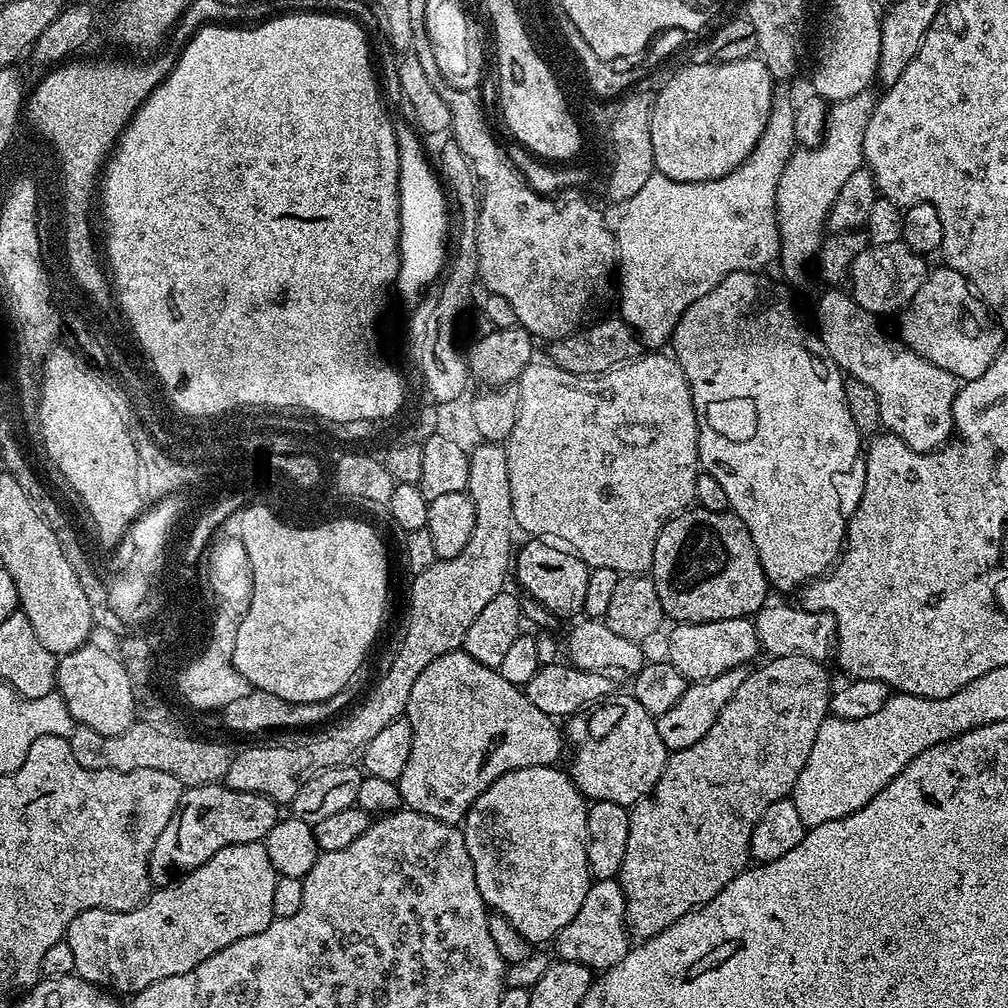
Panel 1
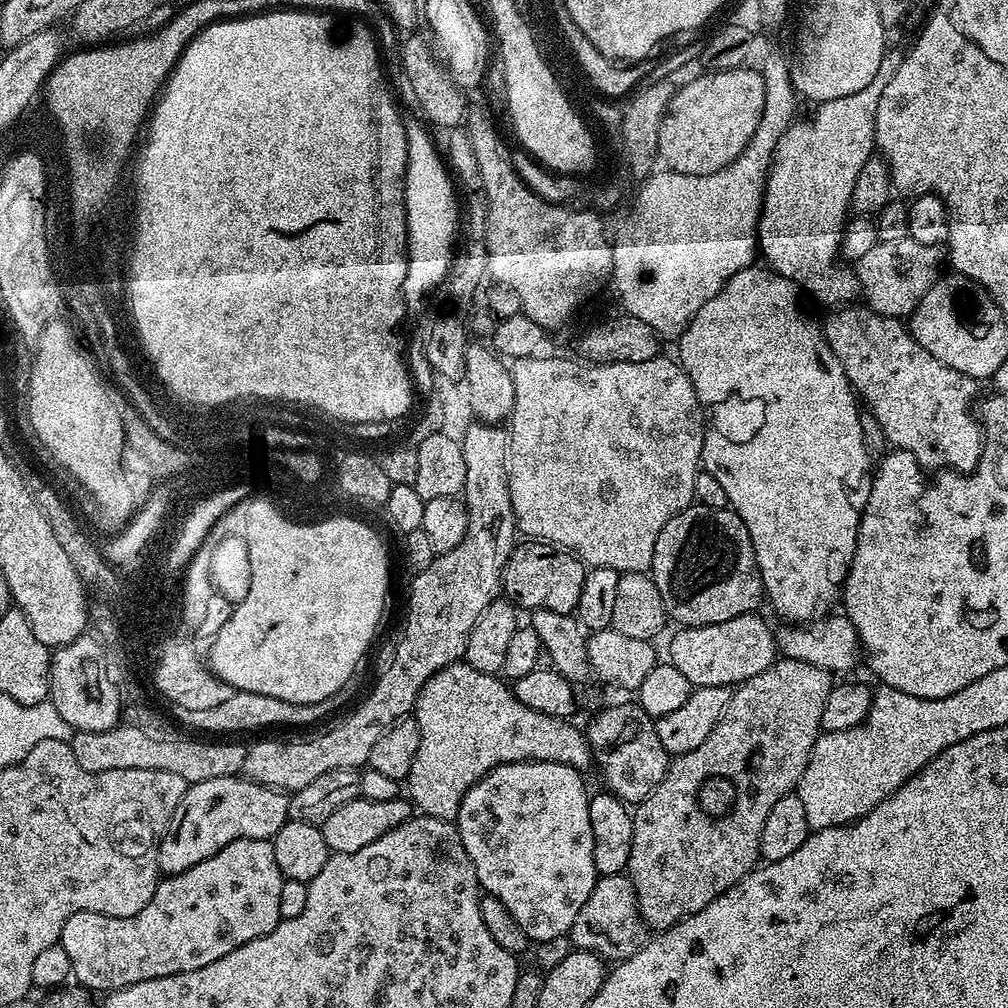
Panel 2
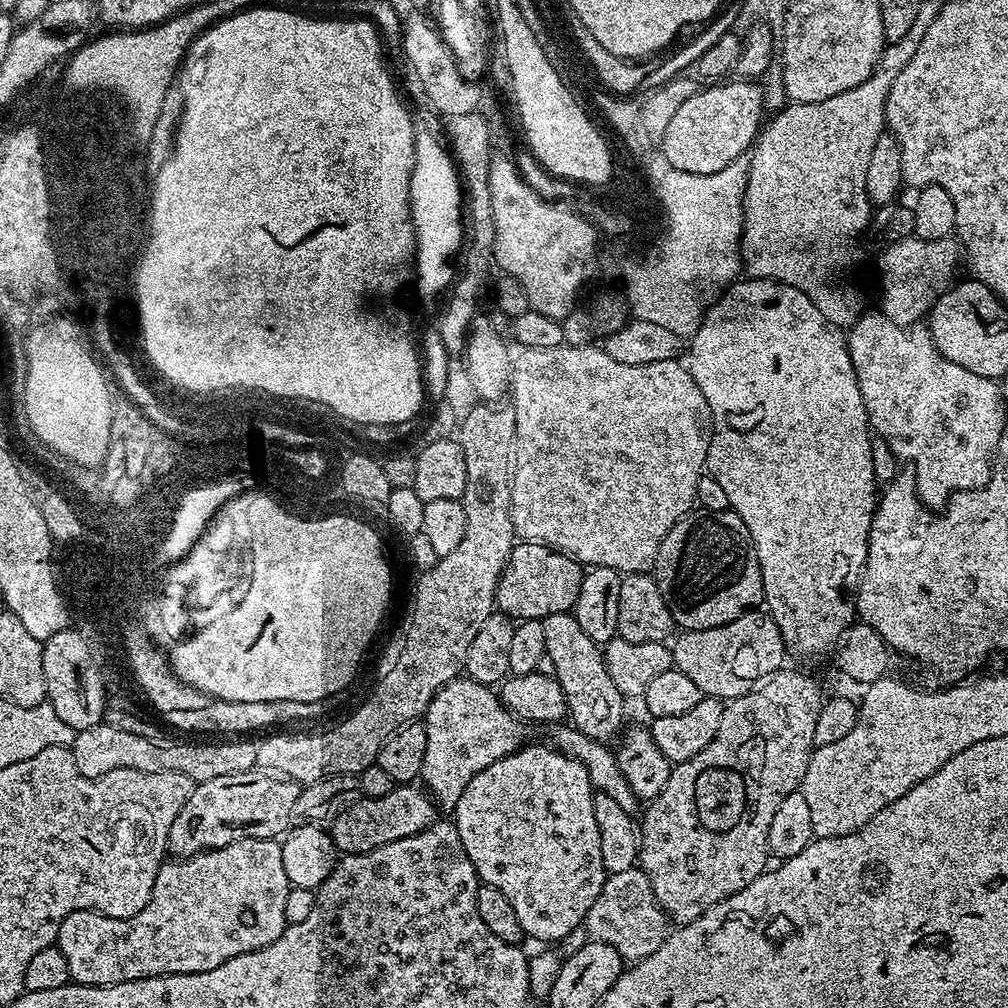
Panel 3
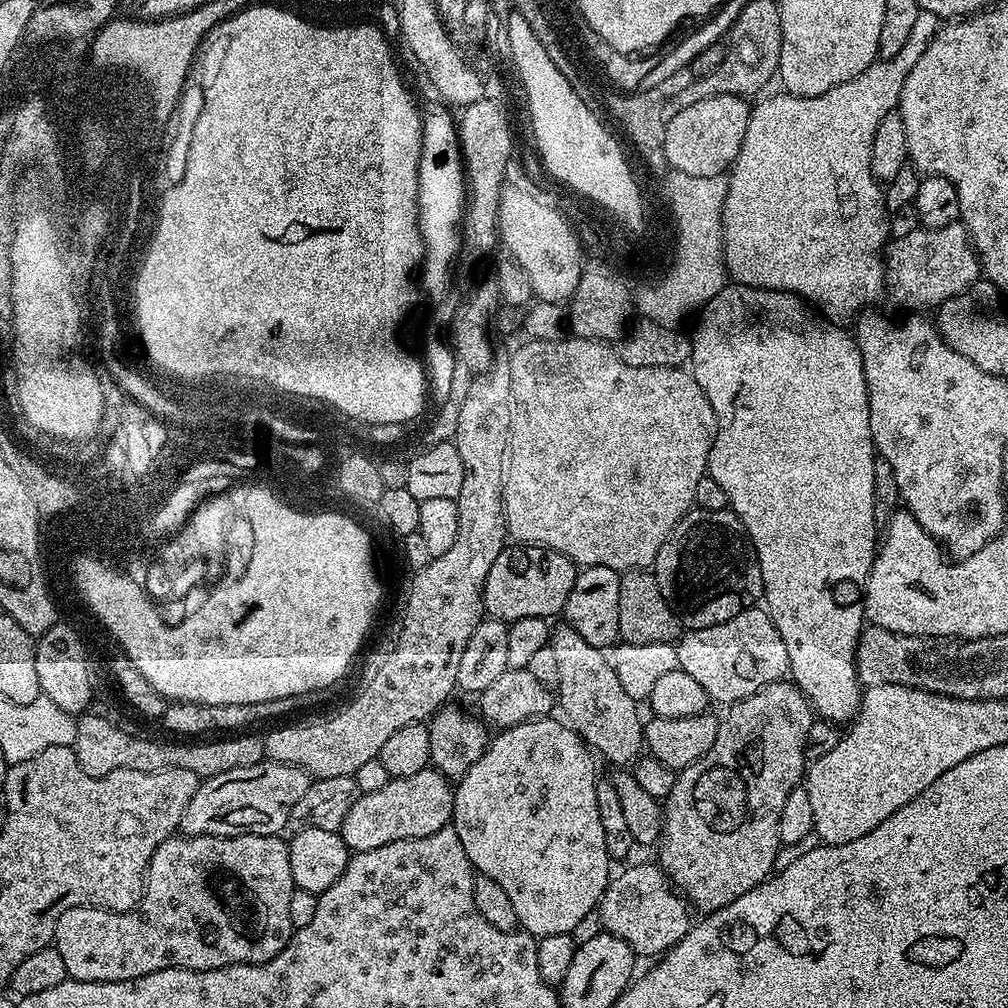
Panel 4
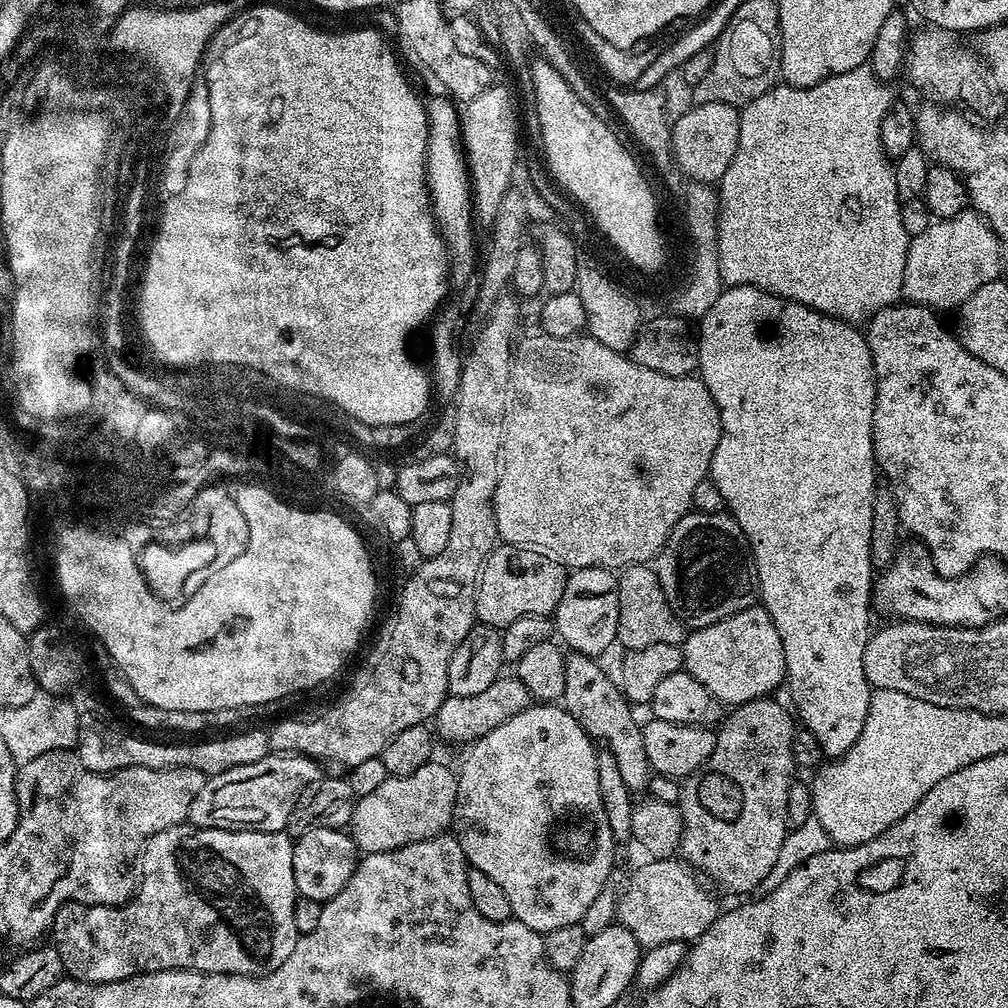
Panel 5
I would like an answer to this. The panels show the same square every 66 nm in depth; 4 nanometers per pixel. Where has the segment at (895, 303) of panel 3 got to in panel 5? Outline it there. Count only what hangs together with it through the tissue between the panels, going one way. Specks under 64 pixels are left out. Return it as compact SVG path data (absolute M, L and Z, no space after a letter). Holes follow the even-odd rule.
M965 210L954 214L954 218L946 218L945 220L936 220L929 228L927 228L922 234L911 237L908 242L908 253L906 254L906 266L904 270L904 277L902 278L902 296L909 304L920 304L924 308L931 308L933 310L941 310L940 308L952 308L951 310L959 309L962 302L966 302L966 298L970 298L970 294L974 294L974 290L978 290L978 286L982 286L986 282L997 279L1001 275L1000 272L1000 259L1002 259L1002 253L1000 250L1000 240L992 232L992 227L987 224L975 210Z

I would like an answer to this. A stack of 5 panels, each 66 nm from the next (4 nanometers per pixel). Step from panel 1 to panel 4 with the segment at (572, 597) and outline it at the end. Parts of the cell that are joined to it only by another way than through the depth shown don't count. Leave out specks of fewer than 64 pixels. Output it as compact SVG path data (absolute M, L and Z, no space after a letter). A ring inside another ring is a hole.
M506 546L494 558L494 566L490 566L490 574L486 574L484 587L484 611L493 620L511 622L518 618L559 617L566 606L566 598L570 598L570 590L576 581L577 565L570 558L551 548L539 546Z

